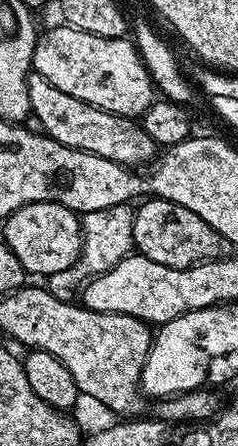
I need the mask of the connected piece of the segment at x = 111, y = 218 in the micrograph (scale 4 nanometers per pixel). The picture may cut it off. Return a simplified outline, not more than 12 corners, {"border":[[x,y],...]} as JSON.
{"border":[[128,204],[81,219],[82,251],[45,287],[68,300],[134,250]]}

